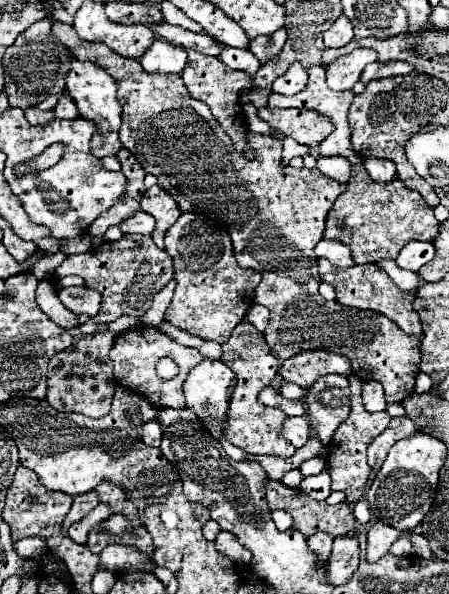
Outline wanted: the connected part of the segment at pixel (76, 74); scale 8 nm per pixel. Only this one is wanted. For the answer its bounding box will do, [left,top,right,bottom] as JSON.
[65,55,121,159]

